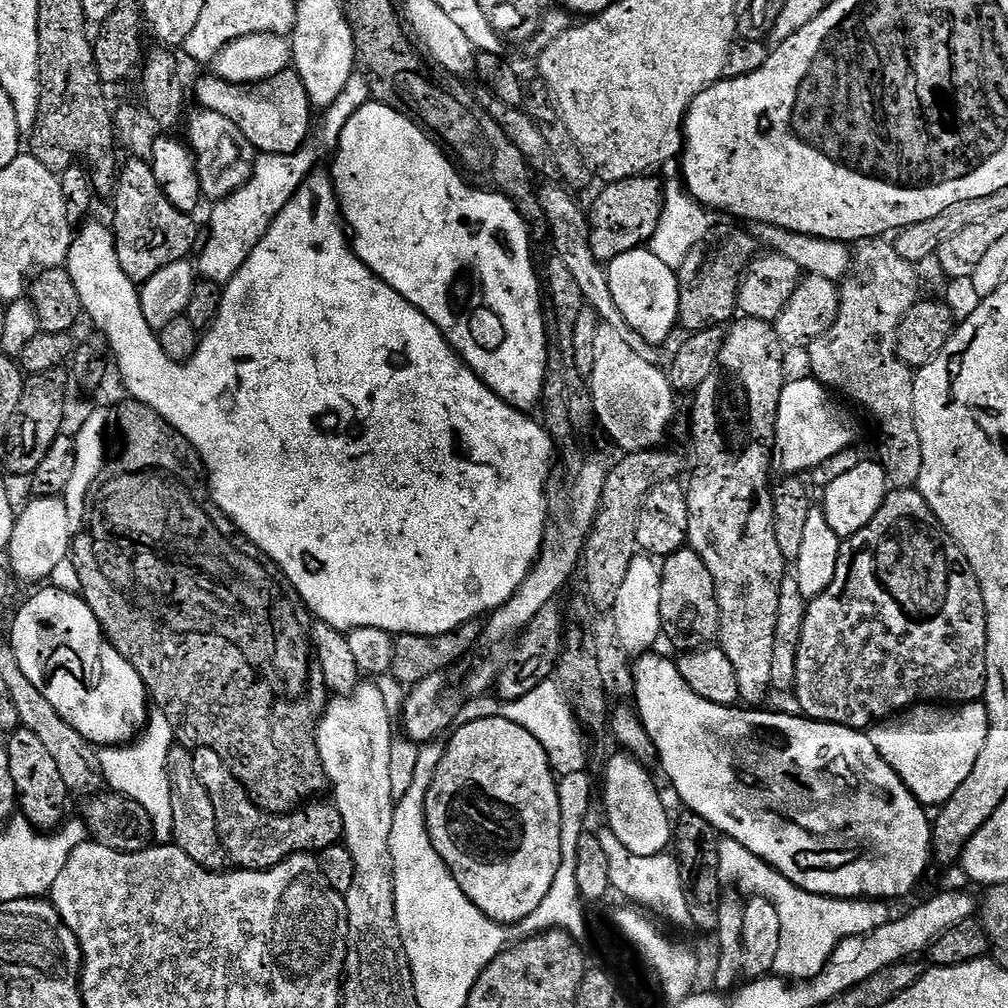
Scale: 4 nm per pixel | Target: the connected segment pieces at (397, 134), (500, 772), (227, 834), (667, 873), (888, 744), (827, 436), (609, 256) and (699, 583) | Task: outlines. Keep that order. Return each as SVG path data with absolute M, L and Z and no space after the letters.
M370 102L354 114L354 118L344 120L344 129L340 132L340 145L336 148L336 161L330 167L332 182L336 186L336 198L340 201L340 214L347 231L350 233L350 247L356 257L376 275L386 286L390 286L410 306L422 310L434 326L446 338L446 342L456 351L464 365L473 372L484 385L498 398L502 398L511 408L520 412L531 413L532 407L541 403L544 395L544 379L548 373L548 336L544 333L544 312L540 309L542 300L542 280L538 275L538 268L532 265L532 240L528 237L525 217L521 216L517 205L513 204L503 192L499 190L485 190L480 186L473 186L463 175L456 173L457 165L444 151L436 145L424 129L416 125L416 121L398 114L398 110L390 110L390 106Z
M482 718L478 722L459 725L455 730L457 732L453 734L452 741L447 741L444 757L426 794L424 817L430 834L430 842L434 842L434 850L438 850L442 862L446 862L454 882L462 886L462 894L466 894L466 898L470 898L470 902L474 902L474 906L478 906L482 914L489 916L496 924L519 926L527 916L534 914L534 910L538 910L538 906L542 906L542 898L550 894L550 886L554 886L554 878L562 862L562 822L559 812L558 776L551 768L542 742L529 730L524 730L522 726L507 721L506 718Z
M197 748L192 757L194 774L198 774L202 786L206 786L206 794L210 794L210 802L214 802L214 818L218 822L218 834L224 851L237 869L272 868L288 856L319 854L343 841L342 814L338 814L335 803L308 802L294 812L264 812L254 803L242 782L234 778L226 762L214 754L214 750Z
M602 826L601 828L597 829L596 835L602 850L605 851L613 891L630 899L627 901L633 905L644 906L646 908L644 910L649 913L654 912L658 917L669 920L680 928L691 929L692 919L686 905L681 868L675 855L665 852L654 856L638 856L627 850L609 827Z
M935 703L913 706L895 718L877 722L867 729L866 735L874 742L874 750L898 774L898 778L916 795L917 800L925 806L942 806L970 778L970 770L974 770L974 762L978 762L978 754L982 754L982 746L988 733L988 712L983 703L961 704L955 710L948 706L937 706Z
M812 376L785 383L776 411L772 452L773 469L778 470L779 475L798 476L810 472L814 466L855 443L854 420L846 409L839 408L834 399L833 393Z
M651 175L631 176L613 184L604 184L592 204L588 217L589 248L601 262L611 262L630 250L651 241L660 221L662 184Z
M685 546L674 554L667 556L661 563L660 586L662 619L661 635L672 642L680 652L696 651L699 648L711 645L719 635L720 615L717 612L717 598L714 590L713 578L702 562L701 556L691 548Z

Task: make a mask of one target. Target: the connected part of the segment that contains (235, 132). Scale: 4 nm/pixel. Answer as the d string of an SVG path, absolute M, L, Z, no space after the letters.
M200 108L191 116L192 113L186 120L186 143L196 157L200 195L208 202L225 200L248 181L258 153L246 138L246 134L242 134L242 130L238 130L238 126L230 122L230 118L222 118L222 114L214 114L214 110L209 108Z

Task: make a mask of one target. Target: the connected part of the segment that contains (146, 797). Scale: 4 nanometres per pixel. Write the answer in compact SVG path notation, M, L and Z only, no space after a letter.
M156 710L149 715L148 725L136 741L127 745L105 747L100 754L101 772L105 783L111 791L130 797L150 814L155 828L155 839L159 843L169 843L173 834L173 796L170 790L168 762L169 752L175 744L169 719Z

